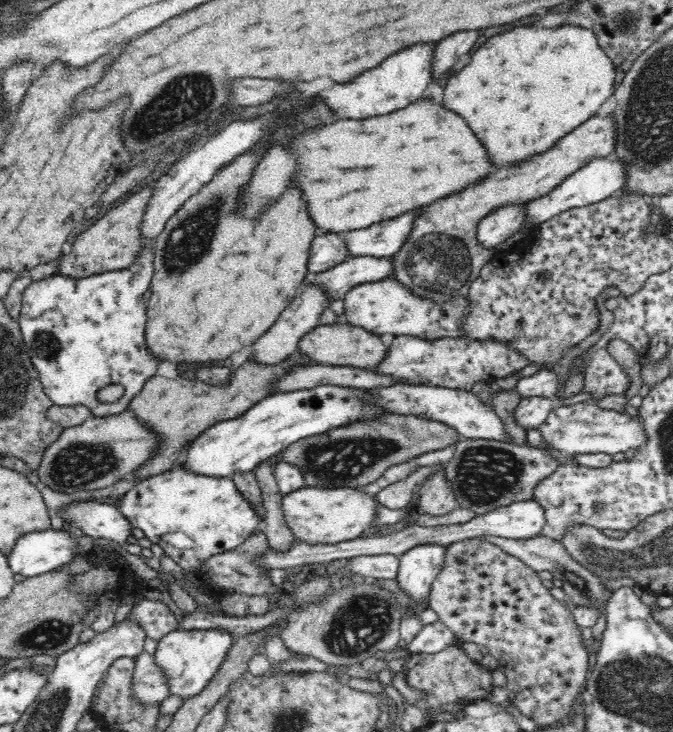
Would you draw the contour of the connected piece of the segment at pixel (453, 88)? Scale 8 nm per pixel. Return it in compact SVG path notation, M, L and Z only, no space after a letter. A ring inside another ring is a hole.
M572 24L542 30L514 28L492 36L471 56L470 63L448 79L443 88L444 104L448 104L452 112L460 112L460 116L484 136L488 152L500 160L500 166L516 166L550 150L564 135L593 117L604 102L613 98L614 76L615 64L600 47L592 28Z

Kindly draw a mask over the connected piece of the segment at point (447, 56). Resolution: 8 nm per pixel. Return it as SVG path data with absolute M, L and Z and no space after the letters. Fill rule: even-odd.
M464 30L438 41L433 56L435 58L433 60L434 78L438 78L442 72L452 68L460 56L468 54L474 48L478 37L482 35L480 32L483 30Z

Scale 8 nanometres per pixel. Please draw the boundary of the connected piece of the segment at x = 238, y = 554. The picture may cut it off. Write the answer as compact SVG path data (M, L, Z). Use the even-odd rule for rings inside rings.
M252 532L252 535L239 544L235 550L230 550L219 555L211 556L204 563L198 564L194 571L201 581L202 590L207 591L210 597L217 597L218 600L225 598L228 594L239 594L251 596L268 597L277 592L280 586L275 585L269 577L272 568L261 566L257 560L263 557L270 550L270 545L265 534Z

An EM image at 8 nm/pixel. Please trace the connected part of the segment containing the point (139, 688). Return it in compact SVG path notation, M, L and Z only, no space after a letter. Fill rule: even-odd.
M143 651L135 659L131 680L132 696L138 704L155 704L168 698L168 679L156 667L153 655Z

